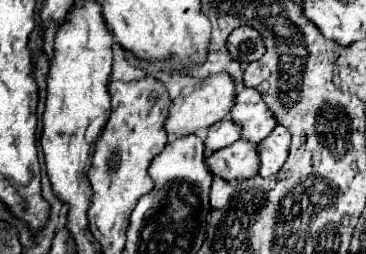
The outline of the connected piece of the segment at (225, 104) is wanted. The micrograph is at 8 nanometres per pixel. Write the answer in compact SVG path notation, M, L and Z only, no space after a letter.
M213 74L207 76L203 80L199 80L195 86L183 88L181 94L173 100L167 122L165 122L165 132L167 136L187 136L191 132L197 132L199 128L207 128L219 120L223 120L231 106L233 106L233 80L229 78L229 74Z

